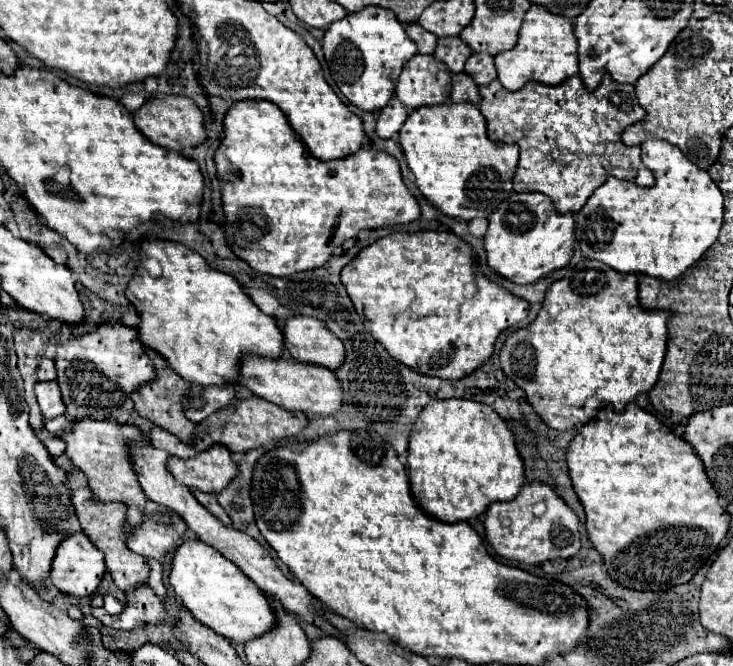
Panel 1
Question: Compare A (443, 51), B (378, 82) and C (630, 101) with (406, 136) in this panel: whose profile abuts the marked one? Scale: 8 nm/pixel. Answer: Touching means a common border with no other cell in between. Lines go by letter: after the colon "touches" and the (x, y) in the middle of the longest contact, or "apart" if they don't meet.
A: apart
B: apart
C: touches (500, 144)

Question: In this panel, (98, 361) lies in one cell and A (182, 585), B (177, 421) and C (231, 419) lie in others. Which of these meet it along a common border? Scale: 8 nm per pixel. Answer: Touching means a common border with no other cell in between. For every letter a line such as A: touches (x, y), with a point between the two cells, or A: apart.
A: apart
B: touches (143, 382)
C: apart

